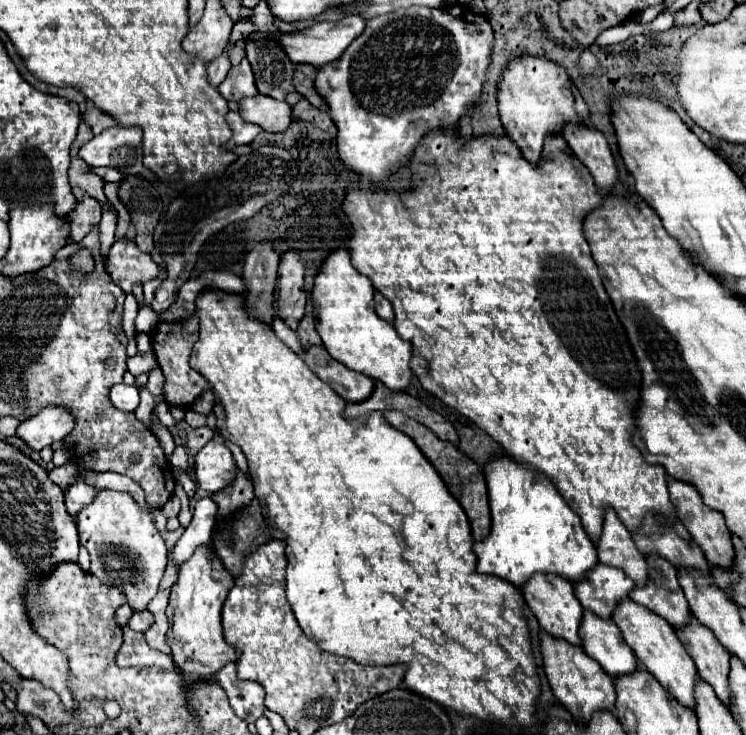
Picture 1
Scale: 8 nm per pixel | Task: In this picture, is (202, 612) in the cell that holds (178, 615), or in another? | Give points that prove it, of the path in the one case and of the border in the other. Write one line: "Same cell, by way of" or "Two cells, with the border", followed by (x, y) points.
Same cell, by way of (181, 621)

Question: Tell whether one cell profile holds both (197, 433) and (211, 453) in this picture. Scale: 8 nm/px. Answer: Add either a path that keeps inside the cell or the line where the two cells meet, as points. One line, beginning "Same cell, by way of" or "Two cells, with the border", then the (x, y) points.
Two cells, with the border (191, 456), (196, 455), (198, 453), (198, 450), (201, 450), (207, 443), (210, 443), (210, 440), (213, 440), (217, 435)

